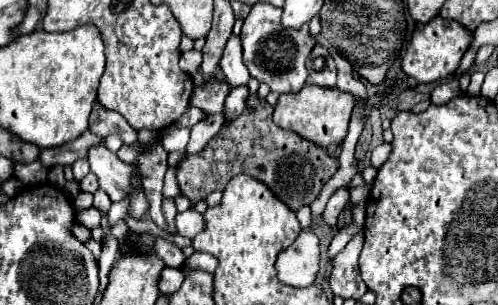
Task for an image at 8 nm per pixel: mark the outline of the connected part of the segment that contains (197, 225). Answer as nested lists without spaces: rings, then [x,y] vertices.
[[[190,208],[176,216],[176,226],[178,226],[180,236],[194,238],[198,232],[204,230],[204,216],[198,214],[194,208]]]

